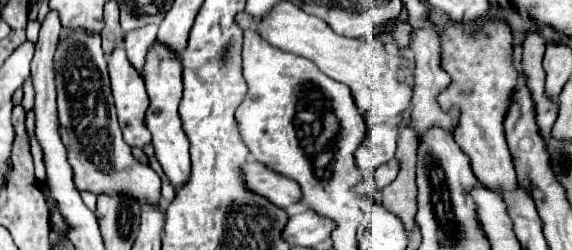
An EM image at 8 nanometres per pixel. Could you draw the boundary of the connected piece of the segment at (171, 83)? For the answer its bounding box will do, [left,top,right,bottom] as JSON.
[144,46,190,188]

